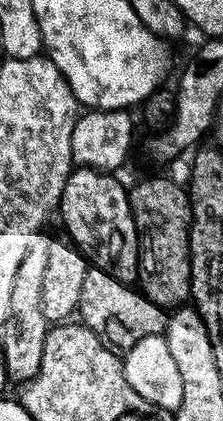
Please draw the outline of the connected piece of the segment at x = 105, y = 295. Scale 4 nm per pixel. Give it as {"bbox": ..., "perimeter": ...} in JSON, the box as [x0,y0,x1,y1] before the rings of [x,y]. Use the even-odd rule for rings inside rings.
{"bbox":[78,266,169,353],"perimeter":[[[89,266],[86,277],[82,280],[78,319],[111,351],[123,353],[134,349],[134,345],[138,345],[138,341],[145,337],[163,335],[168,327],[168,316],[169,312],[150,301],[143,291],[110,277],[98,266]]]}

